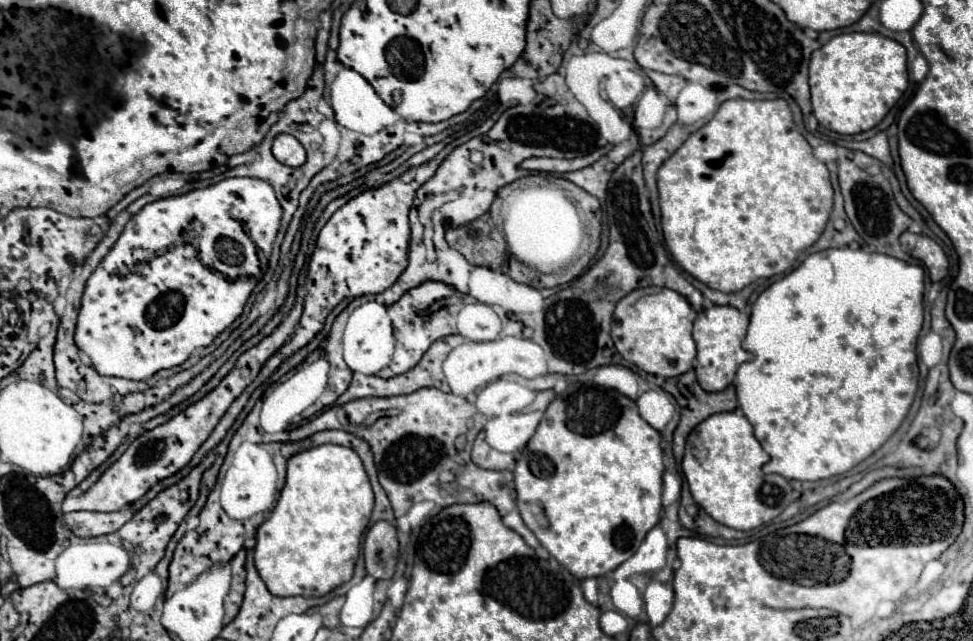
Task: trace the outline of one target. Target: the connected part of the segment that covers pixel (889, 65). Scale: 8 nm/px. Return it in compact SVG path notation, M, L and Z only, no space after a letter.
M839 34L811 54L809 86L813 114L823 128L839 134L871 130L909 86L905 48L879 34Z

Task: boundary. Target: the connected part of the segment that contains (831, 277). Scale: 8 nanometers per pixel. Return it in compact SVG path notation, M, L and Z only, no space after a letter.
M831 248L823 252L815 252L807 256L793 272L771 284L753 304L751 322L747 336L743 340L743 350L753 354L753 360L743 362L735 376L737 408L747 420L753 424L755 438L763 446L763 450L771 456L771 462L763 466L765 474L781 474L787 480L823 480L837 474L843 474L855 468L859 462L869 458L875 450L879 450L901 426L907 416L919 382L917 368L917 336L923 326L923 278L925 272L917 264L907 264L903 260L891 258L887 254L867 254L863 250L851 248Z

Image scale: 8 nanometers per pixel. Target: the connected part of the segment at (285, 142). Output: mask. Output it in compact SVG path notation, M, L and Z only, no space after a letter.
M279 134L273 142L273 156L291 168L299 168L301 164L305 164L305 148L301 146L301 142L291 136L291 134Z

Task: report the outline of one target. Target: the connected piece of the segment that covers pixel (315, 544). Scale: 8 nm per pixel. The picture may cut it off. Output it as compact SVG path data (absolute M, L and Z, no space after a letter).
M323 444L291 456L281 496L255 536L255 564L269 592L321 598L349 582L371 510L373 490L361 458L351 448Z

